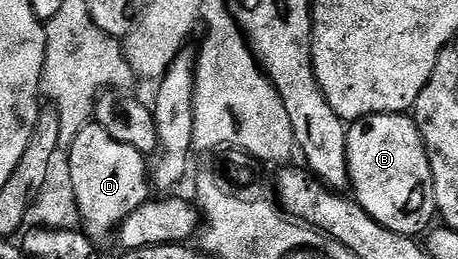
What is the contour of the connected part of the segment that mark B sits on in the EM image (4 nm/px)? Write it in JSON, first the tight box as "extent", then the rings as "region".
{"extent":[347,113,438,236],"region":[[[408,113],[372,114],[352,123],[348,132],[347,164],[352,197],[383,228],[410,236],[424,235],[434,225],[433,218],[435,222],[438,217],[437,201],[427,148],[412,117]]]}

